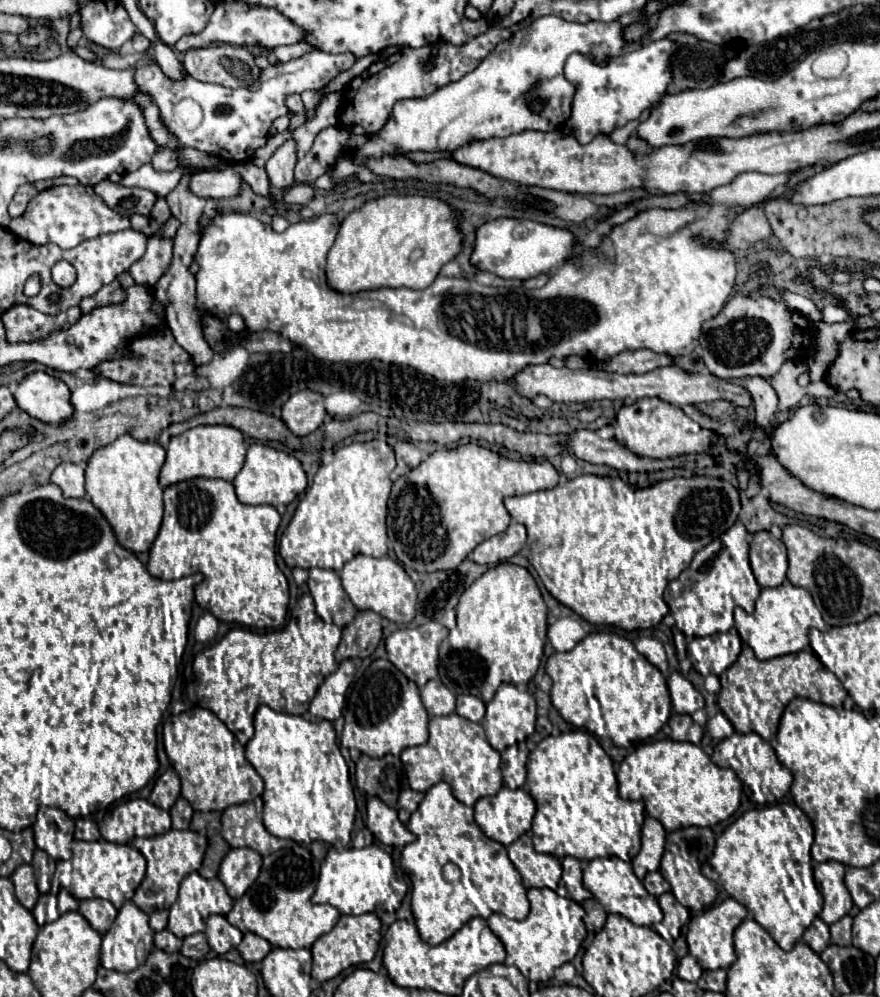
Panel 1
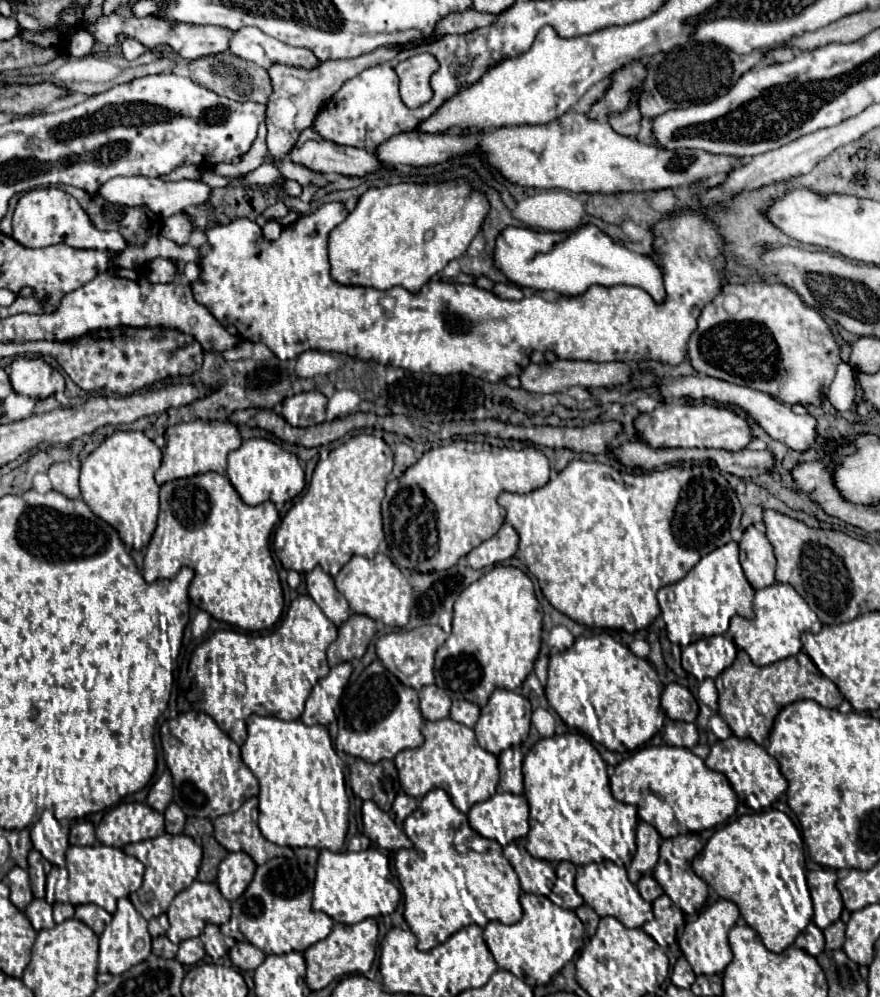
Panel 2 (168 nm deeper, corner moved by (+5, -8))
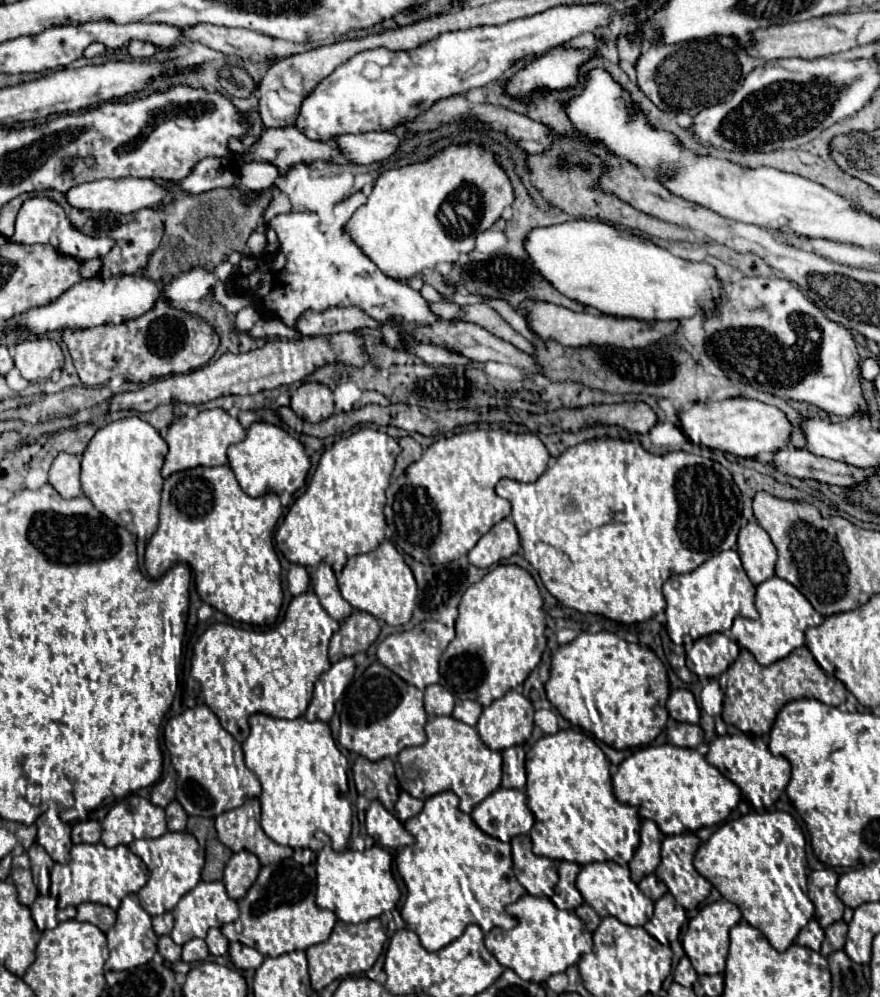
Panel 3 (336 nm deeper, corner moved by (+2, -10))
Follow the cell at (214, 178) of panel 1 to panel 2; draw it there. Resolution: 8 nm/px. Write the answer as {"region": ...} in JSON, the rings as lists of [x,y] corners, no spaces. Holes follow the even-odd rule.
{"region":[[[116,176],[100,186],[98,190],[108,202],[126,204],[126,206],[148,206],[158,216],[174,216],[184,212],[188,206],[204,204],[212,196],[212,188],[202,180],[180,180],[180,182],[164,182],[162,178],[144,178],[144,176]]]}

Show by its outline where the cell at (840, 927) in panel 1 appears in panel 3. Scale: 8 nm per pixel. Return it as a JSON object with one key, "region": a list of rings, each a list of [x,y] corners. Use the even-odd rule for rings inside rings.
{"region":[[[843,920],[825,928],[825,938],[833,950],[841,950],[847,938],[848,924]]]}

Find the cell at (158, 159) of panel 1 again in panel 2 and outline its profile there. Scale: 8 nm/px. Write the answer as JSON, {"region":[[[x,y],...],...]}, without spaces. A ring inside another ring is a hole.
{"region":[[[182,164],[174,172],[162,176],[162,178],[164,180],[184,180],[184,178],[188,178],[188,180],[200,180],[202,178],[202,170],[198,166],[192,166],[192,164]]]}

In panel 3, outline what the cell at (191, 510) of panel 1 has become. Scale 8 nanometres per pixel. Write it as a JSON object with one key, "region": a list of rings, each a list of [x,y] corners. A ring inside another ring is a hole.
{"region":[[[229,464],[223,466],[197,466],[171,474],[163,484],[159,528],[151,536],[145,550],[145,570],[151,578],[163,576],[173,564],[185,562],[195,572],[197,592],[203,602],[221,610],[237,622],[253,626],[271,626],[283,604],[281,588],[281,566],[273,548],[273,532],[277,520],[283,514],[279,496],[269,492],[257,498],[245,494]]]}

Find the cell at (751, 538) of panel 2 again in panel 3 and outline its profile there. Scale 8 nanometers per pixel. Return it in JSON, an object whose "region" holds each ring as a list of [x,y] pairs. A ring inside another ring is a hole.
{"region":[[[749,522],[747,526],[741,528],[737,540],[737,554],[743,562],[749,580],[755,586],[775,576],[777,550],[769,534],[765,534],[765,530],[757,522]]]}

